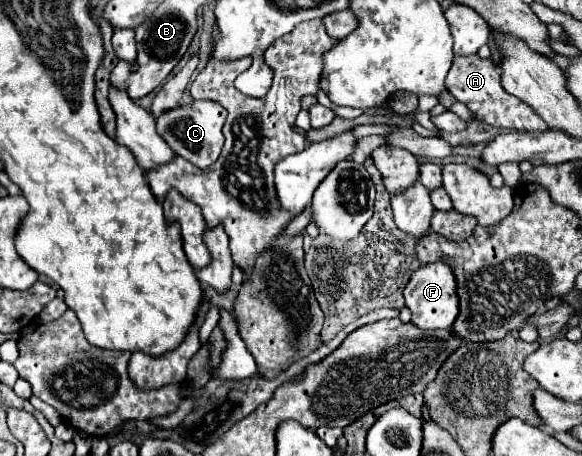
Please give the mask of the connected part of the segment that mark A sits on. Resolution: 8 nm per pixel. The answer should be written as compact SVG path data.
M477 53L467 57L455 57L445 79L445 85L457 101L465 103L473 115L491 127L501 129L517 129L517 131L545 131L547 123L531 109L527 103L509 95L501 85L501 69L493 63L493 59L481 59Z

